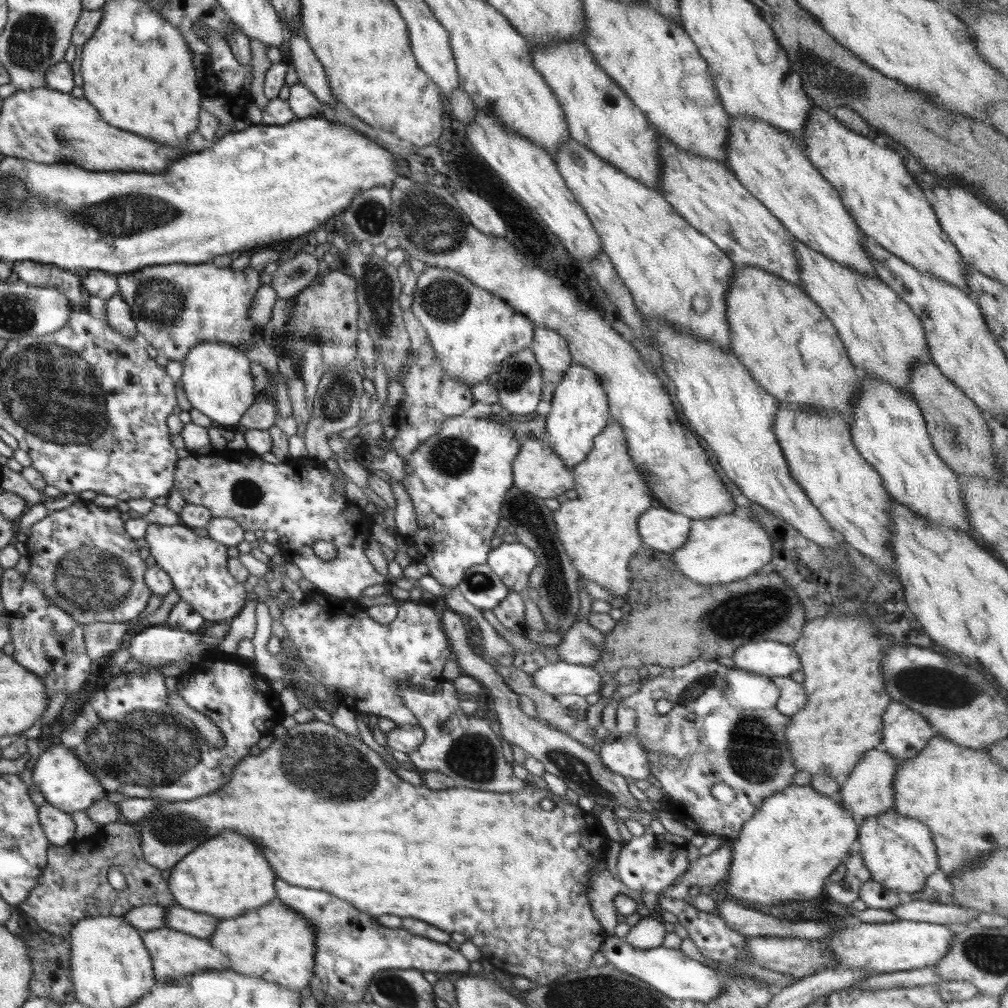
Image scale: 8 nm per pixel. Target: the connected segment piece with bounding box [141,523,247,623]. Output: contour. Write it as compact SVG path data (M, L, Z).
M182 523L172 526L161 524L147 525L142 544L150 552L150 562L157 564L171 578L173 589L180 600L191 604L194 610L211 622L228 622L234 619L247 603L247 592L243 583L238 582L227 569L227 546L212 540L210 537L200 537L191 527Z

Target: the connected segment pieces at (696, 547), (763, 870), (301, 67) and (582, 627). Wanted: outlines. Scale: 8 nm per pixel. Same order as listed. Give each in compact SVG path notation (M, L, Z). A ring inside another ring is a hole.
M734 512L708 519L691 519L688 540L671 552L676 568L698 584L728 583L745 579L770 562L772 541L754 520L740 518Z
M791 784L784 790L774 794L774 796L767 798L760 805L760 808L750 817L750 820L745 822L739 836L733 840L732 860L729 871L727 872L724 888L730 896L734 896L734 900L747 907L751 907L752 904L762 906L778 905L780 902L786 902L786 900L798 900L798 902L800 900L814 900L821 896L824 884L828 883L828 878L834 872L834 869L850 855L851 846L858 838L859 825L859 821L855 819L855 816L852 816L850 811L841 805L839 799L834 800L833 797L816 792L810 785L796 786Z
M303 32L287 36L285 49L291 57L290 62L298 73L298 80L306 85L321 100L321 104L334 106L337 102L332 97L328 77L322 63L316 58Z
M579 589L579 599L581 600L581 609L578 616L581 620L576 621L562 636L562 642L558 646L552 647L560 661L568 664L582 664L594 666L606 648L606 635L595 630L590 622L591 604L594 597Z

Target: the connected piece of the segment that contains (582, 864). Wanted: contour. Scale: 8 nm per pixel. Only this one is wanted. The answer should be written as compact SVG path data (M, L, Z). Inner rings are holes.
M315 719L306 723L298 723L288 728L286 734L275 737L273 743L260 752L258 756L248 756L231 772L227 785L221 786L218 792L198 797L194 800L158 801L159 805L149 812L143 819L137 821L141 828L142 849L145 858L152 866L160 870L171 869L179 860L202 842L218 836L222 830L236 830L250 840L256 840L258 848L266 856L268 864L274 868L276 876L290 882L294 886L315 888L329 892L332 896L352 904L358 911L366 912L374 917L381 914L396 914L400 918L418 918L424 920L444 932L462 932L472 944L476 944L482 956L504 973L512 976L524 976L534 986L544 986L556 981L561 976L571 972L580 972L592 966L592 954L600 951L602 943L609 933L596 920L587 897L587 888L593 872L593 866L600 861L606 862L605 852L610 838L600 821L592 812L583 811L578 804L572 803L565 796L558 797L549 789L540 789L528 783L520 792L488 792L473 788L454 787L446 790L430 790L424 785L414 786L410 782L395 774L381 756L368 747L360 737L353 737L338 730L334 725ZM380 784L376 794L370 794ZM550 798L554 802L554 809L542 810L540 802ZM564 836L570 836L570 848L564 846Z

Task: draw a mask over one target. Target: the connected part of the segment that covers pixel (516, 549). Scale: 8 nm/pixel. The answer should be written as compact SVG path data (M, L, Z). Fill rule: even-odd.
M515 541L503 542L491 549L486 563L510 591L520 594L526 590L531 572L539 560L525 544Z

